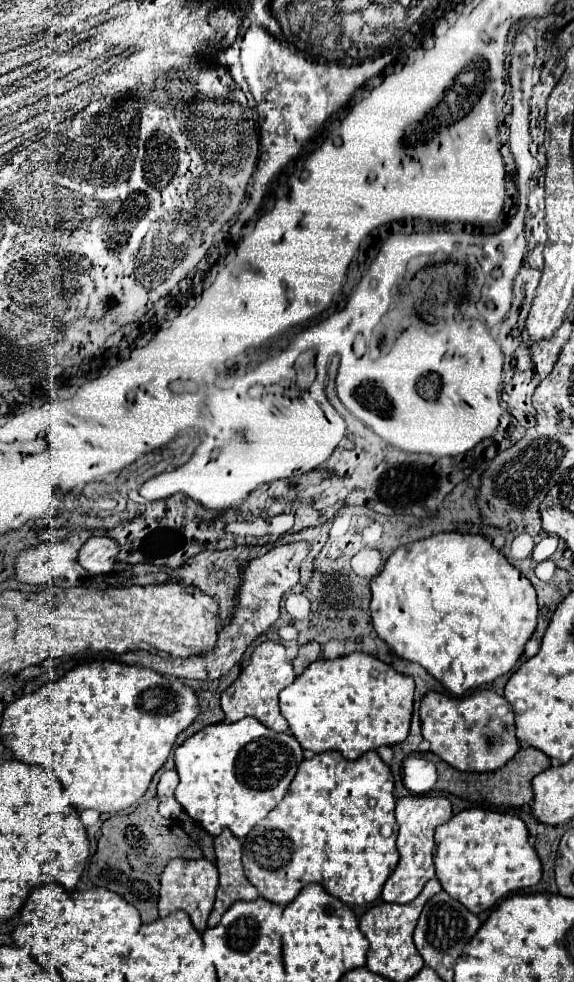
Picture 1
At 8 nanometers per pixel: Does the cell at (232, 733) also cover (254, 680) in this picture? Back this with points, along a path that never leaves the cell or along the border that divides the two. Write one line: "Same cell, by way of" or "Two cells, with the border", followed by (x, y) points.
Two cells, with the border (225, 721), (232, 723), (238, 722), (242, 718), (254, 717), (260, 720), (264, 726), (276, 732), (290, 732)

